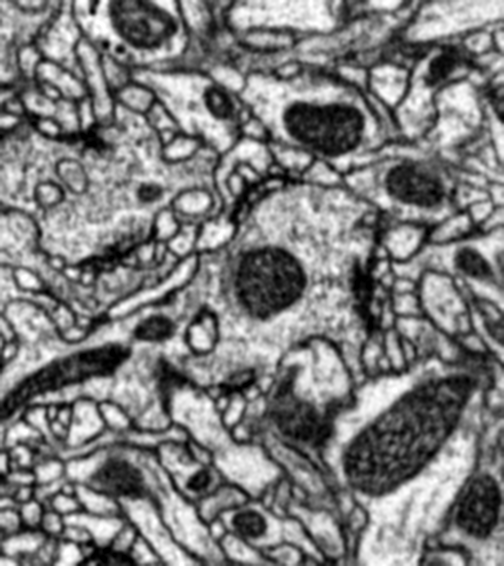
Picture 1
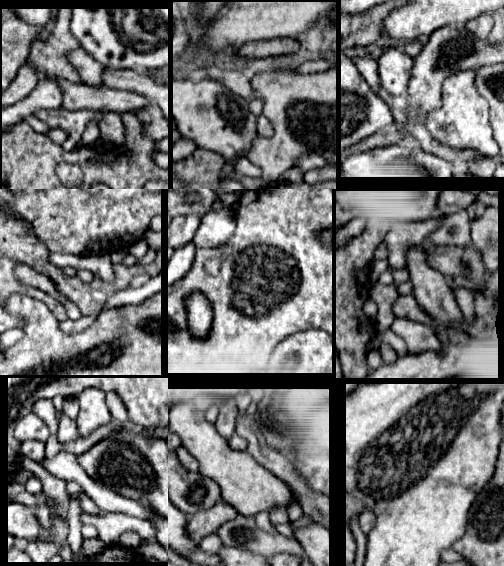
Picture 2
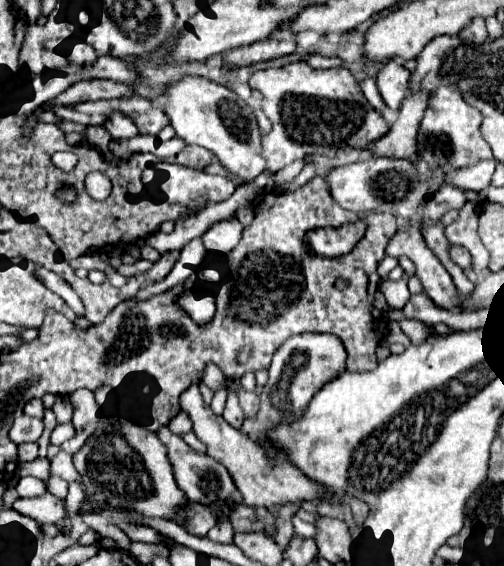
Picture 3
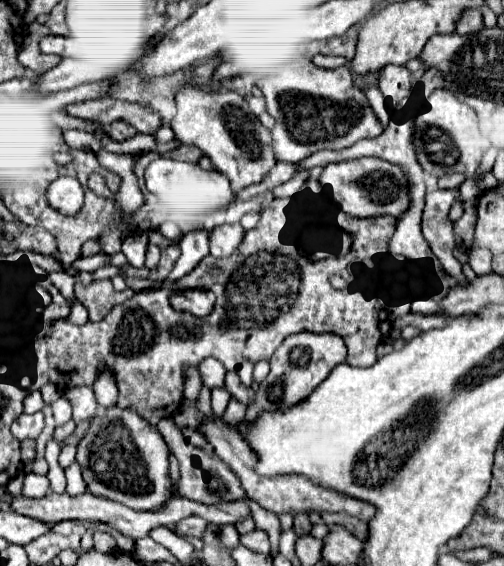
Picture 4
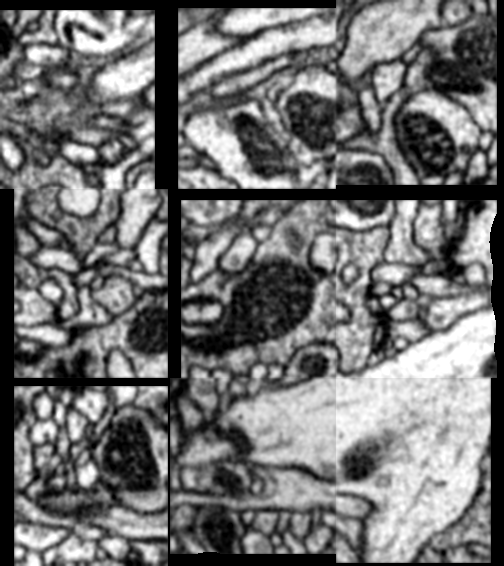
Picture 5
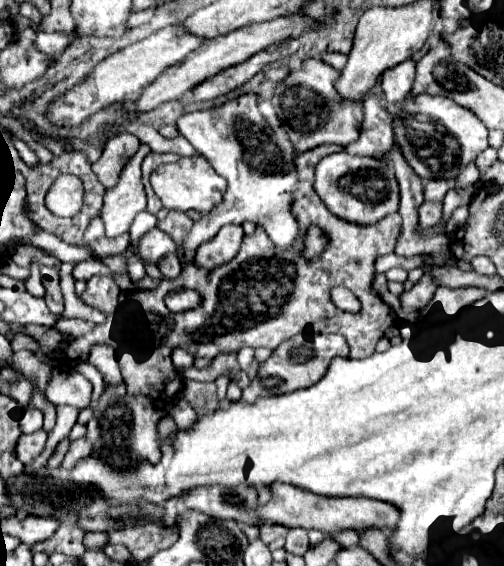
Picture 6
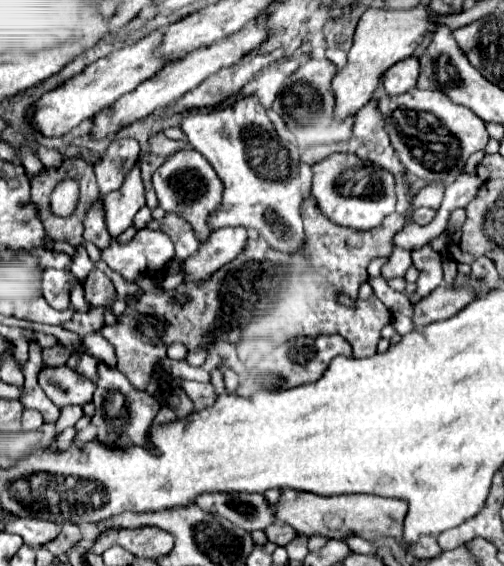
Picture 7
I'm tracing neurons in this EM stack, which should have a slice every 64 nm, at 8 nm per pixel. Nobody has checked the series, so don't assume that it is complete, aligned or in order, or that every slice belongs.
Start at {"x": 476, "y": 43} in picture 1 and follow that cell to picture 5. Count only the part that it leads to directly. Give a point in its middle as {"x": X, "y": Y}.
{"x": 456, "y": 11}

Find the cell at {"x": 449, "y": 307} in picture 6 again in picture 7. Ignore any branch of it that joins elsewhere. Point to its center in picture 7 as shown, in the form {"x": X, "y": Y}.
{"x": 445, "y": 303}

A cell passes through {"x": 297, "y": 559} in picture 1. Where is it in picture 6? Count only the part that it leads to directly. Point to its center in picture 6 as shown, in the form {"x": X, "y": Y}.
{"x": 316, "y": 558}

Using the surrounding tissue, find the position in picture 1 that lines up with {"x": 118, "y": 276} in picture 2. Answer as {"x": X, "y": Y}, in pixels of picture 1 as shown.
{"x": 125, "y": 279}

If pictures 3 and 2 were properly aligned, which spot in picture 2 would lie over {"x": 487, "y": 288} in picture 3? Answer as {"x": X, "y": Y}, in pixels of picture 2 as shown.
{"x": 481, "y": 290}

